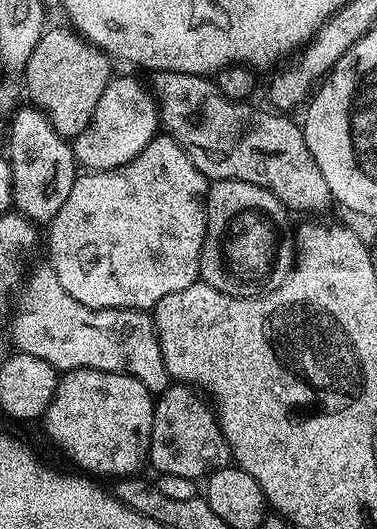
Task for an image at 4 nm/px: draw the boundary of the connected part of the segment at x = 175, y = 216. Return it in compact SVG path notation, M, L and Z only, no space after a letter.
M159 133L131 162L117 166L111 170L95 170L79 173L72 184L72 192L68 192L68 200L60 207L60 212L48 224L50 230L50 258L48 265L56 272L56 280L60 280L64 292L72 296L72 300L80 300L88 308L97 310L144 310L153 311L154 306L164 300L172 292L180 292L180 288L188 288L193 282L199 281L200 256L202 245L206 239L206 192L208 179L202 175L200 168L192 164L188 152L169 134Z

